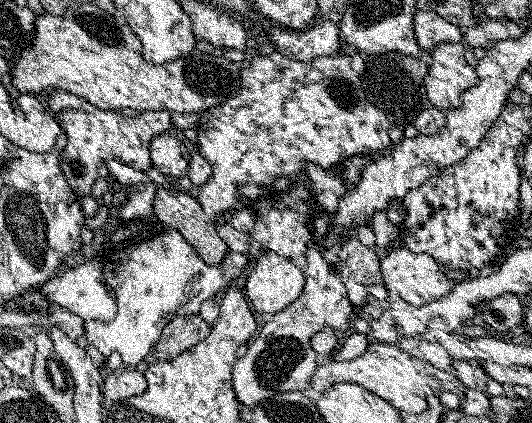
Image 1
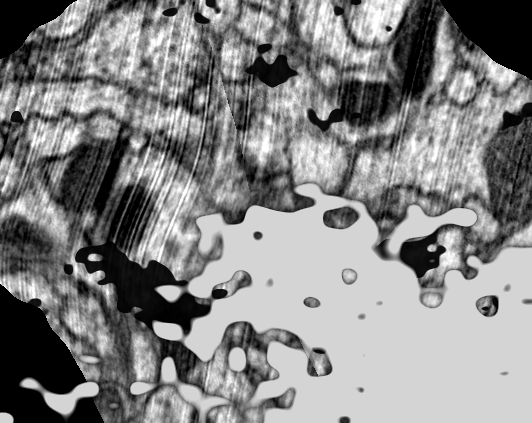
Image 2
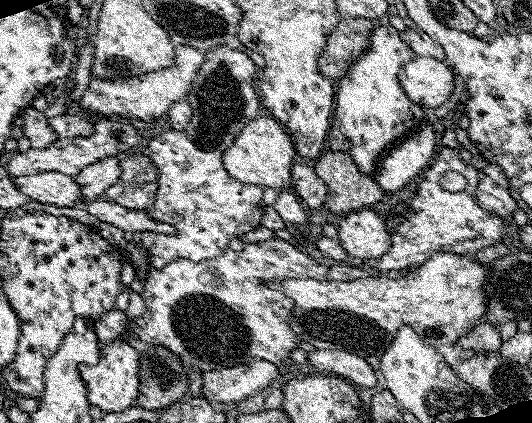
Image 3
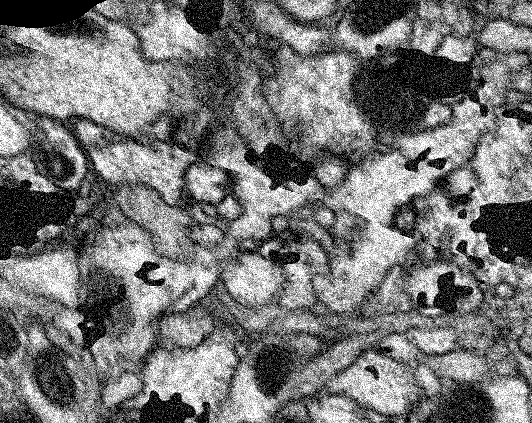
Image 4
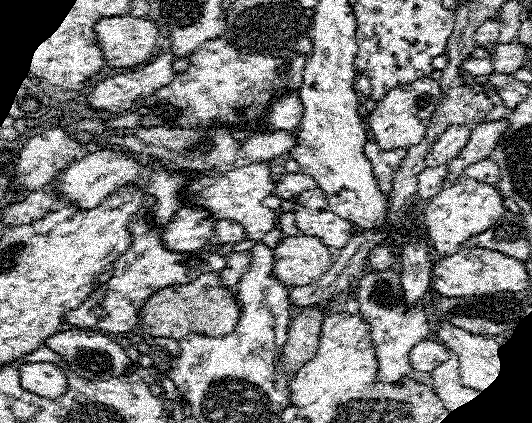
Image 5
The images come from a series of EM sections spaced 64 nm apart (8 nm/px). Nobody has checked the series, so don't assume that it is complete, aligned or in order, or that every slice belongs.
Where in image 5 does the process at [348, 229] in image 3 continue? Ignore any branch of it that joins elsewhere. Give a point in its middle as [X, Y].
[190, 229]

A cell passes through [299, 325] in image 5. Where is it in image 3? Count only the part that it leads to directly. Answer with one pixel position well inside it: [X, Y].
[349, 37]

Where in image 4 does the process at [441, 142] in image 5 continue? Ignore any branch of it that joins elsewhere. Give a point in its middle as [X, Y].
[437, 341]

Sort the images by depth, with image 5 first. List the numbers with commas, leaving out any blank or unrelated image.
5, 4, 1, 2, 3

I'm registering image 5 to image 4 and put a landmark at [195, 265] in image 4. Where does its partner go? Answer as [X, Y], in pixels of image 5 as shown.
[261, 299]

